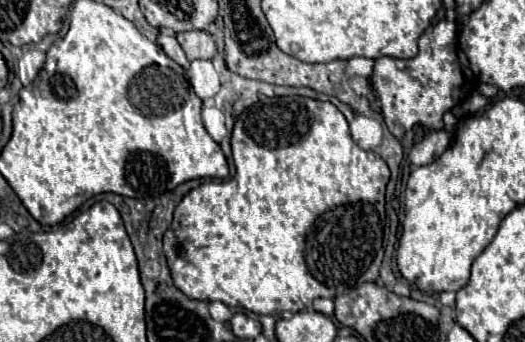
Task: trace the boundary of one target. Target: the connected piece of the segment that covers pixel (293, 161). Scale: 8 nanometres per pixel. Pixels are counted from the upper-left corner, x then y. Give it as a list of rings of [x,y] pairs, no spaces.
[[[273,97],[271,105],[255,103],[247,111],[239,115],[235,121],[233,137],[233,159],[237,167],[237,175],[227,183],[223,181],[218,185],[218,180],[213,179],[199,185],[197,189],[189,191],[183,201],[177,205],[173,223],[167,229],[163,237],[163,253],[167,257],[167,265],[173,277],[173,283],[179,291],[183,291],[189,299],[199,301],[221,301],[227,307],[243,307],[247,311],[253,311],[257,315],[281,315],[281,313],[293,313],[301,309],[311,309],[313,301],[319,297],[333,299],[345,289],[353,287],[357,279],[369,269],[375,253],[383,245],[383,227],[385,227],[385,187],[389,181],[389,167],[387,163],[373,151],[363,151],[357,143],[353,143],[349,135],[349,125],[343,113],[333,103],[321,103],[307,97],[295,97],[295,99],[281,99]]]

